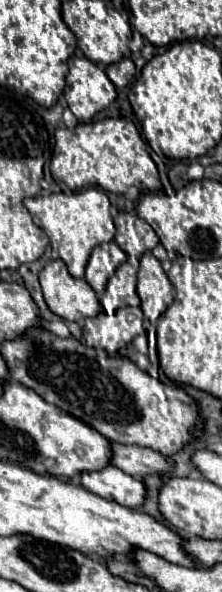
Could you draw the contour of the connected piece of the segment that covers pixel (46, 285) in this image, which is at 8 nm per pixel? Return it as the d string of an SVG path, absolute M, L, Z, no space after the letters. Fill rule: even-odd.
M61 259L49 261L39 273L41 289L49 309L65 321L81 321L99 313L101 305L85 279L69 275Z

